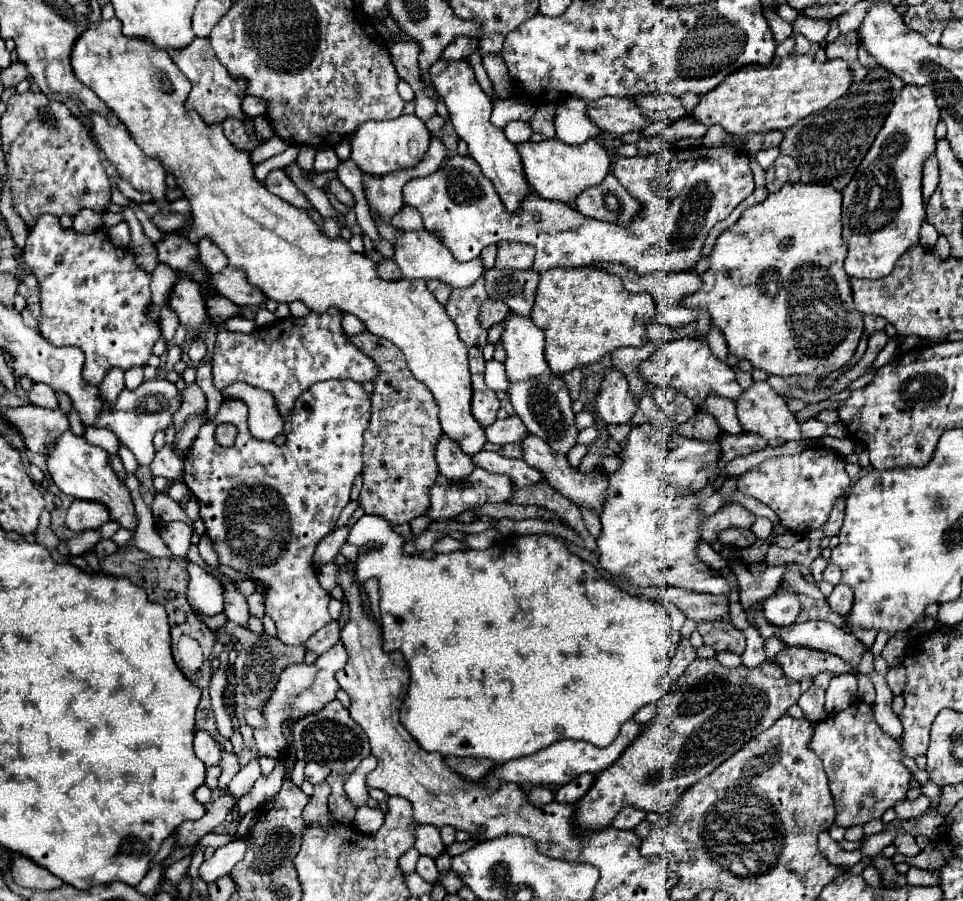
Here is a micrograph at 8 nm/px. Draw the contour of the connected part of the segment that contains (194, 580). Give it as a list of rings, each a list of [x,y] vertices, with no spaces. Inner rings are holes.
[[[188,563],[188,573],[190,573],[188,603],[192,613],[198,619],[222,613],[224,599],[220,581],[214,575],[206,573],[202,567],[198,567],[196,563]]]

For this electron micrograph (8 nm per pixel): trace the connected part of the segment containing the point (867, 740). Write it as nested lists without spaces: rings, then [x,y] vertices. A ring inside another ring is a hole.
[[[854,703],[846,711],[834,713],[832,717],[826,717],[814,727],[814,735],[810,739],[810,749],[822,759],[824,771],[828,775],[828,785],[834,797],[836,807],[836,819],[834,825],[838,827],[852,827],[852,825],[864,825],[866,821],[880,819],[886,809],[894,807],[896,801],[906,799],[906,791],[910,787],[912,773],[902,765],[900,761],[900,745],[886,735],[880,725],[874,721],[874,711],[866,703]]]

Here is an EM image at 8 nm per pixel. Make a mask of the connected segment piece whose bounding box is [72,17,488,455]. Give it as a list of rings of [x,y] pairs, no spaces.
[[[114,17],[110,21],[98,21],[88,31],[80,35],[72,51],[72,67],[76,77],[90,87],[110,109],[112,113],[128,127],[136,143],[148,157],[160,159],[162,167],[176,177],[178,187],[192,207],[192,229],[190,241],[198,243],[202,237],[212,239],[230,259],[230,265],[246,271],[248,281],[258,287],[268,299],[278,303],[302,301],[310,311],[324,313],[330,307],[356,315],[366,331],[372,335],[392,341],[406,357],[408,369],[416,379],[420,379],[430,393],[434,395],[436,405],[440,407],[440,425],[444,435],[460,445],[466,455],[476,455],[482,451],[488,441],[480,423],[472,415],[472,383],[468,371],[468,349],[456,333],[456,325],[446,315],[444,307],[434,299],[426,289],[426,283],[420,279],[400,279],[400,281],[382,281],[376,279],[376,263],[354,253],[344,239],[328,239],[318,231],[316,223],[308,217],[306,211],[292,207],[276,195],[270,195],[268,189],[256,181],[250,155],[236,149],[222,133],[220,123],[206,125],[200,115],[186,107],[190,93],[190,83],[182,71],[174,65],[166,51],[154,49],[152,43],[144,39],[128,39],[120,31],[120,21]]]

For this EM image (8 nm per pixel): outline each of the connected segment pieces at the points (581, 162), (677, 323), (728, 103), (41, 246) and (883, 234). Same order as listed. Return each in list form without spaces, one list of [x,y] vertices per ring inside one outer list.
[[[544,139],[538,143],[526,141],[518,145],[518,153],[522,157],[526,179],[536,193],[560,203],[572,203],[580,191],[602,183],[610,171],[610,157],[596,139],[588,139],[588,143],[582,143],[580,147],[568,147],[566,143],[560,143],[560,139]]]
[[[594,263],[594,267],[598,269],[604,269],[606,273],[612,273],[612,275],[618,275],[624,283],[624,287],[630,291],[630,293],[650,293],[658,305],[658,321],[672,327],[672,329],[678,329],[678,327],[686,327],[690,323],[696,321],[698,317],[698,311],[696,309],[684,309],[680,305],[682,297],[694,293],[700,289],[700,277],[692,271],[682,271],[682,273],[676,273],[676,271],[656,271],[652,275],[636,275],[636,271],[624,267],[622,263]]]
[[[792,33],[784,43],[780,43],[774,61],[768,67],[750,65],[750,67],[742,67],[740,71],[734,71],[716,89],[700,97],[700,103],[692,111],[692,117],[704,125],[720,125],[732,135],[768,133],[774,129],[786,131],[796,121],[816,113],[818,109],[828,107],[832,101],[842,97],[850,85],[852,85],[852,69],[848,63],[844,63],[844,59],[828,59],[820,43],[812,43],[804,35]]]
[[[40,215],[26,239],[24,263],[40,285],[42,335],[56,347],[78,347],[84,351],[86,363],[82,375],[88,383],[98,385],[112,367],[122,367],[126,371],[134,365],[146,365],[154,343],[160,339],[160,327],[146,315],[146,309],[152,303],[150,275],[136,267],[134,257],[128,251],[114,249],[104,231],[78,235],[72,229],[64,231],[56,215]]]
[[[906,85],[896,97],[892,113],[888,115],[886,123],[876,135],[876,141],[866,153],[864,161],[860,163],[854,179],[842,191],[844,195],[842,223],[844,223],[844,239],[848,241],[848,257],[844,261],[844,267],[850,277],[882,279],[894,269],[894,263],[906,249],[918,245],[918,231],[926,217],[922,199],[922,167],[924,161],[932,157],[936,151],[934,131],[938,121],[940,121],[940,109],[936,105],[936,93],[930,87]]]

